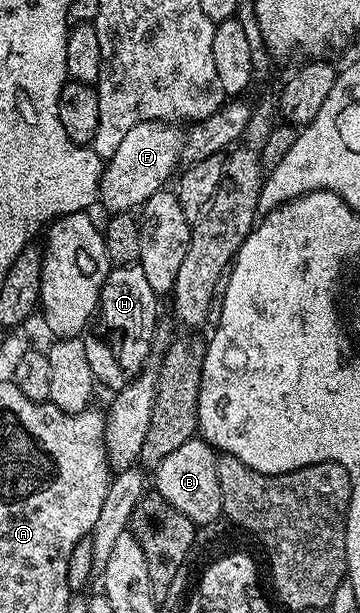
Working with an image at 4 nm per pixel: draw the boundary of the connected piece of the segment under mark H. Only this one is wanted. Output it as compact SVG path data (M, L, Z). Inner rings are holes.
M139 263L122 264L109 271L90 328L92 336L83 337L90 370L101 385L119 390L144 371L149 363L148 355L154 352L158 319L156 303L156 292L150 290L150 282L146 282L146 274L142 274Z

